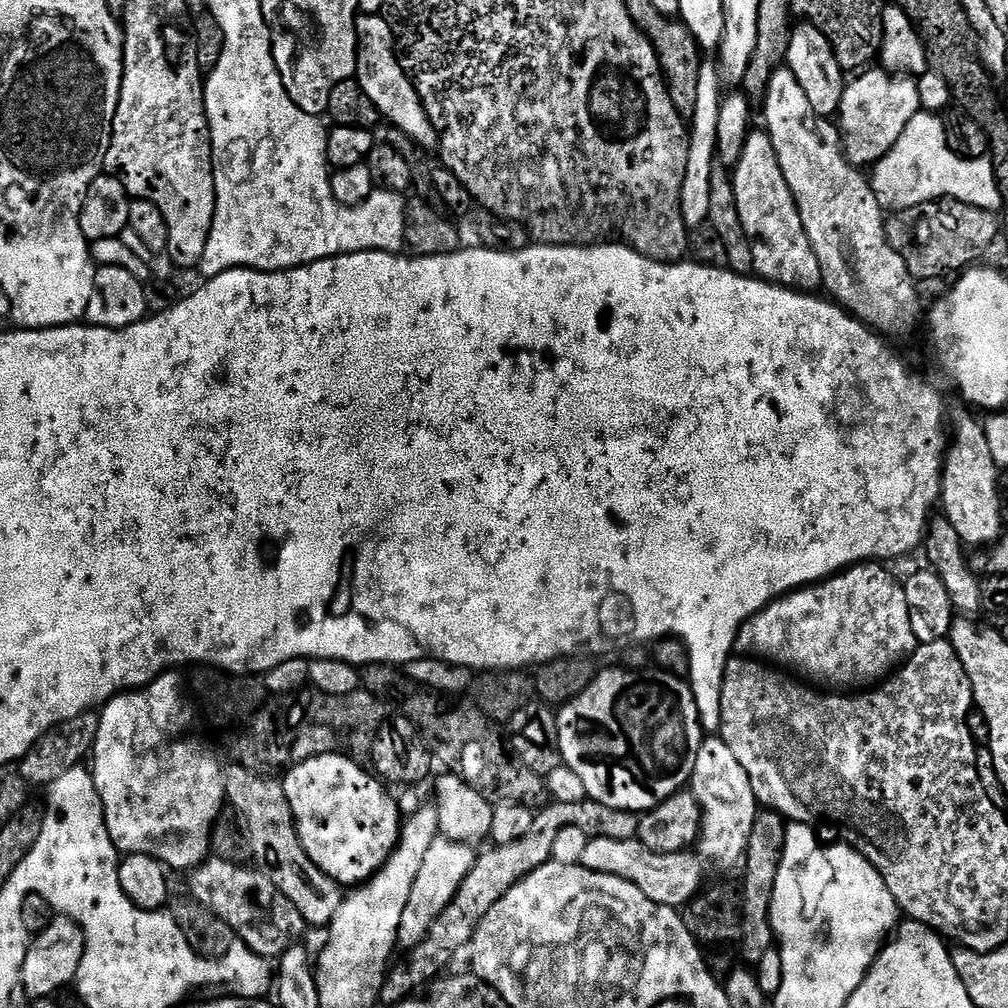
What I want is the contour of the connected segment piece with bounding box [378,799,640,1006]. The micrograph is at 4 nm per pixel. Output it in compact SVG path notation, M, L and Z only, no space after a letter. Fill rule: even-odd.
M586 799L582 802L569 804L549 803L541 807L532 817L530 830L522 834L514 842L496 844L489 852L481 851L476 857L473 868L460 884L453 900L442 910L436 921L430 926L424 940L418 947L411 949L408 956L400 965L393 967L387 973L386 979L378 989L378 1000L382 1005L398 1006L403 1000L415 997L416 992L435 980L445 971L443 969L459 954L467 949L472 942L476 928L486 918L486 914L510 891L525 880L534 870L552 860L554 841L566 826L578 826L578 830L585 832L589 838L614 838L615 840L635 840L636 831L640 825L640 816L626 810L614 810L610 806L602 806L598 802ZM396 968L396 969L395 969Z

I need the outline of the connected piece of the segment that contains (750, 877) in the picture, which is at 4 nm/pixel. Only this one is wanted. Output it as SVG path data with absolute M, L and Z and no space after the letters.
M771 810L757 811L754 830L750 830L748 849L744 851L742 869L744 868L744 888L740 892L740 939L738 956L745 965L755 966L762 962L766 953L773 951L774 937L770 906L774 882L778 876L778 866L782 866L784 839L786 838L786 821L779 812Z

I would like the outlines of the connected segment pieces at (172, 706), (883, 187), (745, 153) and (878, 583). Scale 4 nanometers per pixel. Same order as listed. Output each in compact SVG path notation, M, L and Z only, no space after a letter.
M169 670L144 688L121 692L103 705L98 738L90 753L90 771L102 798L106 830L116 851L155 856L165 868L187 873L209 859L212 827L225 811L226 797L222 764L208 753L207 746L196 740L180 740L176 744L176 724L188 724L192 720L192 712L180 693L180 680L176 675Z
M919 111L894 142L894 146L870 172L870 183L881 208L899 210L928 200L948 197L995 213L1002 204L996 170L991 159L959 156L950 150L944 121L935 112Z
M749 131L732 172L734 198L738 202L738 218L746 238L750 242L752 255L752 272L761 280L770 284L779 284L781 288L792 288L796 292L816 294L821 291L824 279L810 246L810 238L802 226L794 194L782 174L774 142L767 131Z
M876 562L853 564L827 580L797 588L795 592L773 600L740 627L735 651L741 657L755 658L784 670L793 668L797 677L805 676L800 678L808 682L829 680L832 684L872 686L883 681L889 673L899 669L918 647L914 629L910 626L910 610L906 606L903 583L897 580L896 584L895 578L884 568L887 567Z

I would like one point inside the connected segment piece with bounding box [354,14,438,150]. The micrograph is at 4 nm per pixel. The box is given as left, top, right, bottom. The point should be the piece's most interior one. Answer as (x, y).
(378, 70)

